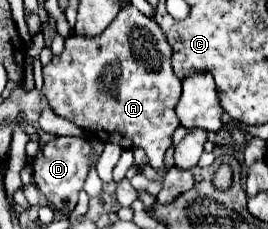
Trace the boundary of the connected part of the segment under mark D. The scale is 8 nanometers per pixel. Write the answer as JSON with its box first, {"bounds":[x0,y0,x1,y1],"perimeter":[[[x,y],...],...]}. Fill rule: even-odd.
{"bounds":[32,137,92,211],"perimeter":[[[56,137],[40,149],[38,157],[34,157],[34,163],[32,163],[34,181],[38,189],[48,197],[52,207],[68,209],[68,211],[72,203],[76,207],[78,191],[84,187],[84,179],[88,175],[90,153],[92,153],[90,143],[84,137]]]}

